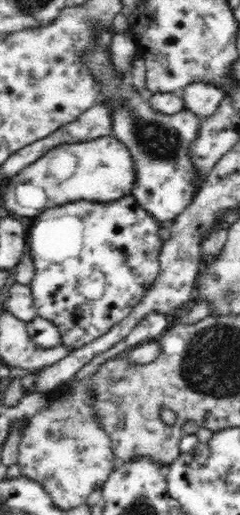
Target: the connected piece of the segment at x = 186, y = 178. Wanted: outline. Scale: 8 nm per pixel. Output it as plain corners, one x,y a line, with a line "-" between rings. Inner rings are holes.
99,34
100,44
84,56
96,83
100,84
100,101
107,100
111,106
113,125
112,135
128,147
135,166
135,187
133,196
161,226
170,226
175,218
186,210
194,196
194,186
198,182
196,169
190,163
188,148
198,136
201,122
193,112
184,108
174,116
166,116
148,106
148,100
142,98
136,90
124,90
122,80
114,74
108,45
110,34

